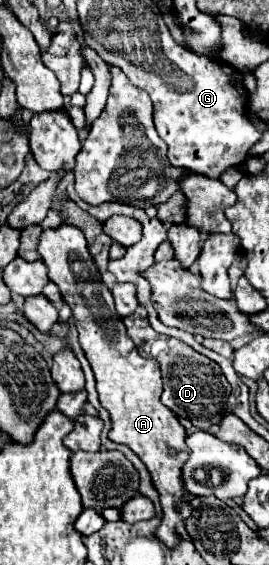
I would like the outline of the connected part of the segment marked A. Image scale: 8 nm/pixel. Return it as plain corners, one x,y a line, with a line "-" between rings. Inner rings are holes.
60,224
58,228
44,230
36,250
48,268
50,280
60,288
64,302
70,306
72,320
76,320
78,342
92,366
100,404
108,410
112,420
108,438
112,442
126,444
144,462
152,484
160,494
164,516
154,536
158,536
166,548
176,548
180,536
184,534
184,524
192,512
192,504
182,480
182,464
190,452
186,452
184,442
186,430
178,424
174,412
160,402
160,366
156,360
142,358
134,342
126,336
124,322
114,310
112,292
102,282
98,266
88,252
88,242
78,228
72,224
-
170,450
176,450
176,454
170,454

